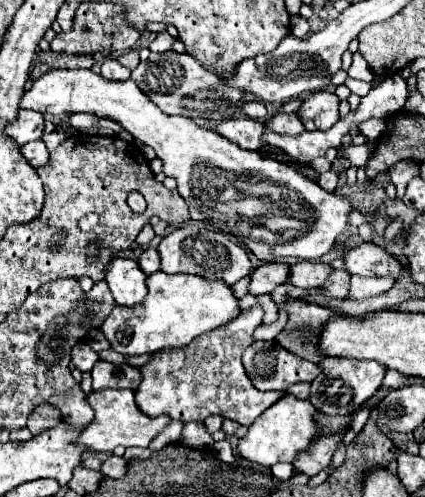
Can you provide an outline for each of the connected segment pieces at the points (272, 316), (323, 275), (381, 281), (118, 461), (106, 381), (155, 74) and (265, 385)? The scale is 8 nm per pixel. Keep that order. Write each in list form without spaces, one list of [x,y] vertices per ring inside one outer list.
[[[270,294],[258,298],[258,304],[264,308],[264,324],[272,324],[278,320],[278,306]]]
[[[298,262],[298,264],[292,264],[288,282],[298,288],[324,286],[332,270],[334,268],[330,264],[322,264],[322,262]]]
[[[352,276],[350,282],[350,290],[348,296],[350,300],[366,300],[366,298],[374,298],[386,292],[386,286],[394,286],[394,280],[384,276],[384,278],[364,278],[364,276]]]
[[[108,456],[104,462],[102,462],[102,468],[100,472],[106,476],[106,478],[120,478],[124,476],[126,472],[126,460],[124,456]]]
[[[96,362],[92,368],[92,388],[130,388],[136,390],[140,384],[138,368],[128,364],[112,364],[112,362]]]
[[[174,50],[164,54],[152,54],[152,58],[140,62],[132,72],[132,80],[160,110],[170,116],[178,114],[190,120],[228,120],[238,112],[242,100],[242,90],[224,86],[218,76],[202,68],[190,54],[178,54]]]
[[[276,340],[254,342],[252,346],[246,348],[246,352],[242,356],[242,362],[244,362],[248,378],[252,380],[252,384],[258,390],[278,390],[278,392],[284,392],[290,384],[312,382],[320,374],[320,366],[318,364],[314,364],[310,360],[304,360],[304,358],[298,358],[296,354],[288,352],[286,348],[282,348]]]

